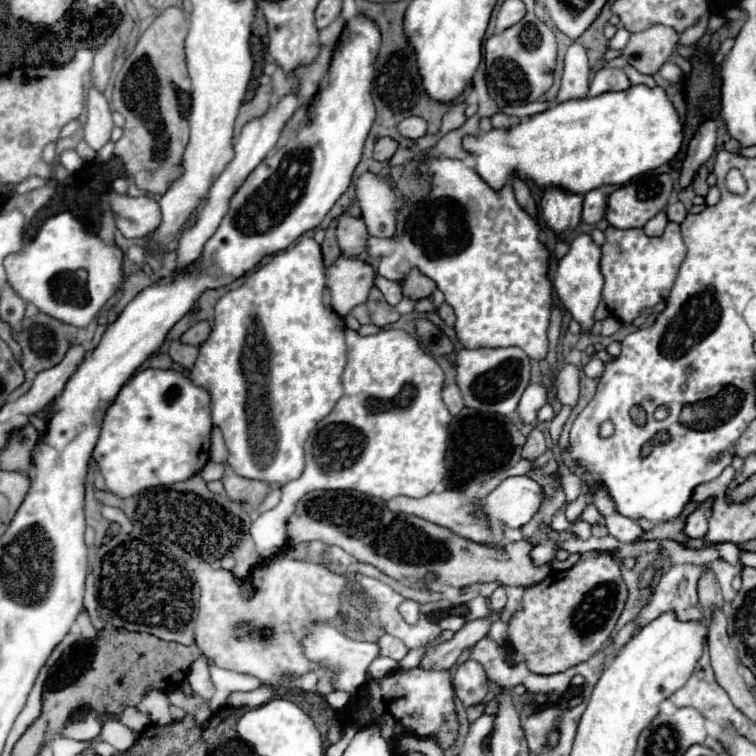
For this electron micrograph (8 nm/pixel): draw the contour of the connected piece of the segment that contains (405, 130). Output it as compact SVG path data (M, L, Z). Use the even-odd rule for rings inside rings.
M417 116L405 118L405 120L401 120L401 122L397 124L397 132L399 132L401 136L405 136L405 138L417 140L417 138L421 138L421 136L427 134L427 122L425 122L423 118L417 118Z

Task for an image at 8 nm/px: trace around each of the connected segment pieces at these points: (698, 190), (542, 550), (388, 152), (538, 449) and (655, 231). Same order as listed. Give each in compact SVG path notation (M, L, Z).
M703 166L703 168L699 168L699 172L697 172L697 178L693 180L695 194L699 194L699 196L707 196L707 190L709 190L709 186L707 186L707 176L709 176L707 168L705 168L705 166Z
M535 544L533 552L531 552L531 558L533 558L535 564L545 564L545 562L549 562L549 560L553 558L553 554L555 554L557 548L559 548L559 546L543 546L543 544Z
M379 138L375 144L373 158L379 162L387 162L395 154L395 150L397 150L397 142L393 138Z
M533 430L533 432L527 436L527 442L525 442L525 446L523 446L523 454L521 454L521 456L527 458L527 460L535 460L535 458L539 458L545 450L547 450L547 442L545 442L543 432Z
M663 210L651 218L643 229L649 237L660 236L663 234L665 226L667 226L667 222L669 222L669 220L667 220L667 214L665 210Z

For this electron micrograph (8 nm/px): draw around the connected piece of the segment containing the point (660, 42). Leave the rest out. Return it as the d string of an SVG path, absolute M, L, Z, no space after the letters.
M649 26L649 30L633 32L621 56L637 68L641 74L655 74L667 62L675 44L679 42L679 34L669 26Z

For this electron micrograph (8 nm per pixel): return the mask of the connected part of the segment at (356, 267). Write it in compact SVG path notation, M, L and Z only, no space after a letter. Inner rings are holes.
M339 256L325 270L327 288L331 292L331 306L339 316L345 316L357 304L365 302L373 286L375 272L367 262Z

